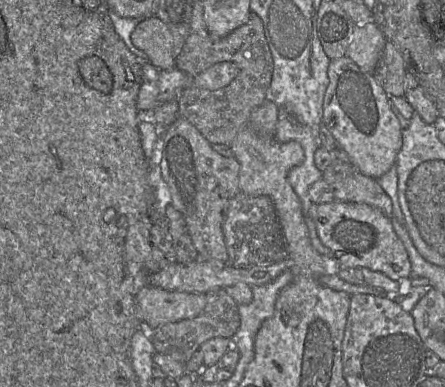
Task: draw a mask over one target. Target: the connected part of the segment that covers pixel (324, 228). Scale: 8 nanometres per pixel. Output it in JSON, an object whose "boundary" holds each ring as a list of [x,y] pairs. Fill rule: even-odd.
{"boundary":[[[333,201],[312,205],[309,216],[314,220],[321,242],[333,253],[339,268],[368,268],[397,281],[410,278],[408,253],[394,231],[391,219],[366,204]]]}

